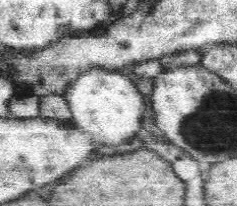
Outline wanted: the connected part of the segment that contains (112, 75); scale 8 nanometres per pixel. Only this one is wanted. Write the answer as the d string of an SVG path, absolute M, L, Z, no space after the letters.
M94 69L84 73L64 95L70 105L75 127L89 134L93 142L107 146L123 145L133 139L143 129L143 113L147 109L145 95L139 91L135 83L123 71Z

